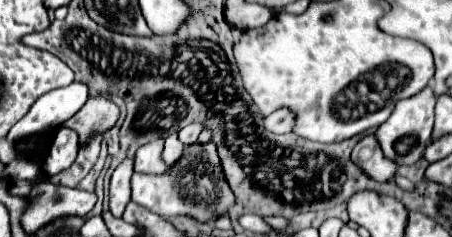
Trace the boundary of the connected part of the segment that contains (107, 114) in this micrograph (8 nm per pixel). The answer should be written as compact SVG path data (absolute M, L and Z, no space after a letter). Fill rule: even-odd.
M106 96L88 98L86 104L64 122L66 128L78 132L78 146L86 146L96 134L110 130L120 116L118 106Z

